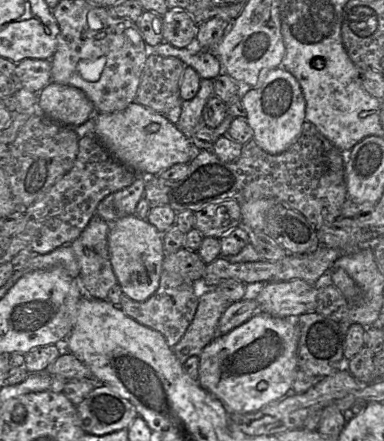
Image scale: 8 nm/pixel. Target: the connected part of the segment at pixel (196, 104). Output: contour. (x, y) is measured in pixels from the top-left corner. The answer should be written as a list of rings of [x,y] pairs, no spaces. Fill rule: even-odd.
[[[201,79],[196,96],[181,103],[181,114],[175,126],[187,138],[191,138],[197,125],[203,123],[203,108],[207,101],[215,96],[213,85],[213,79]]]

